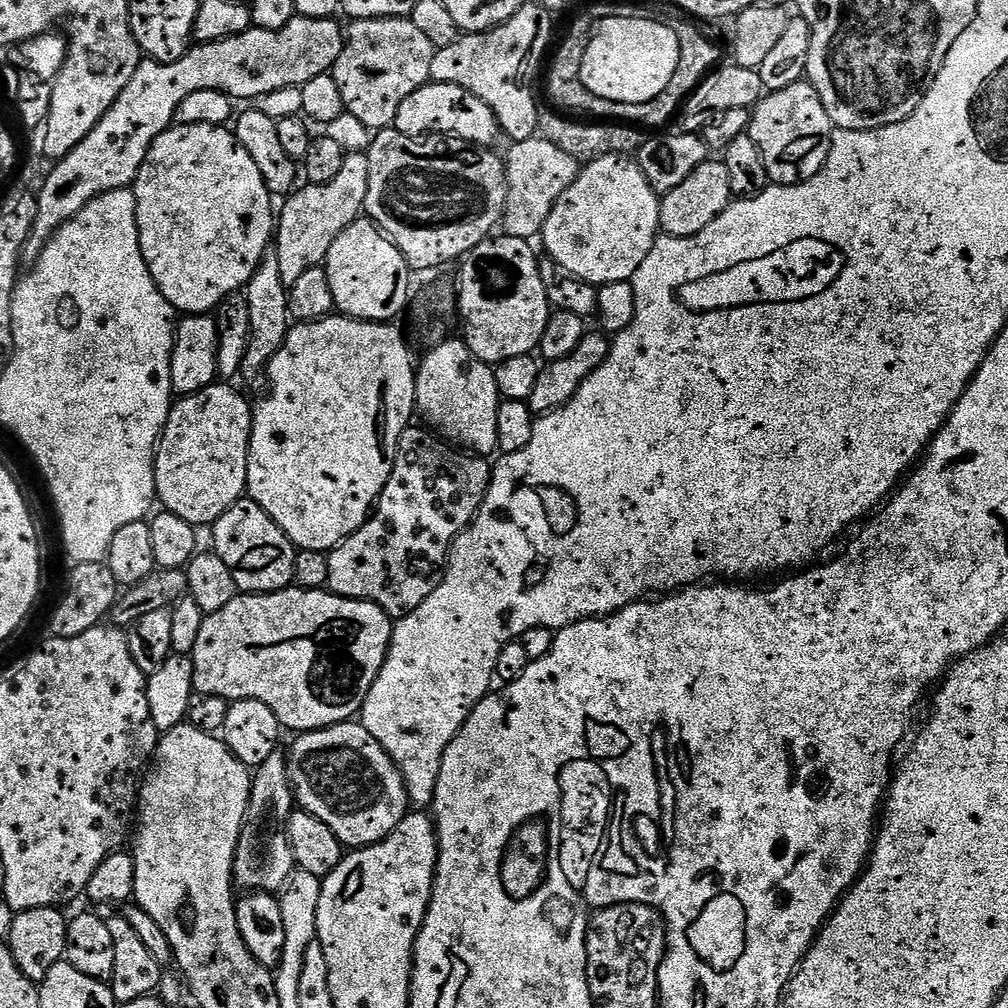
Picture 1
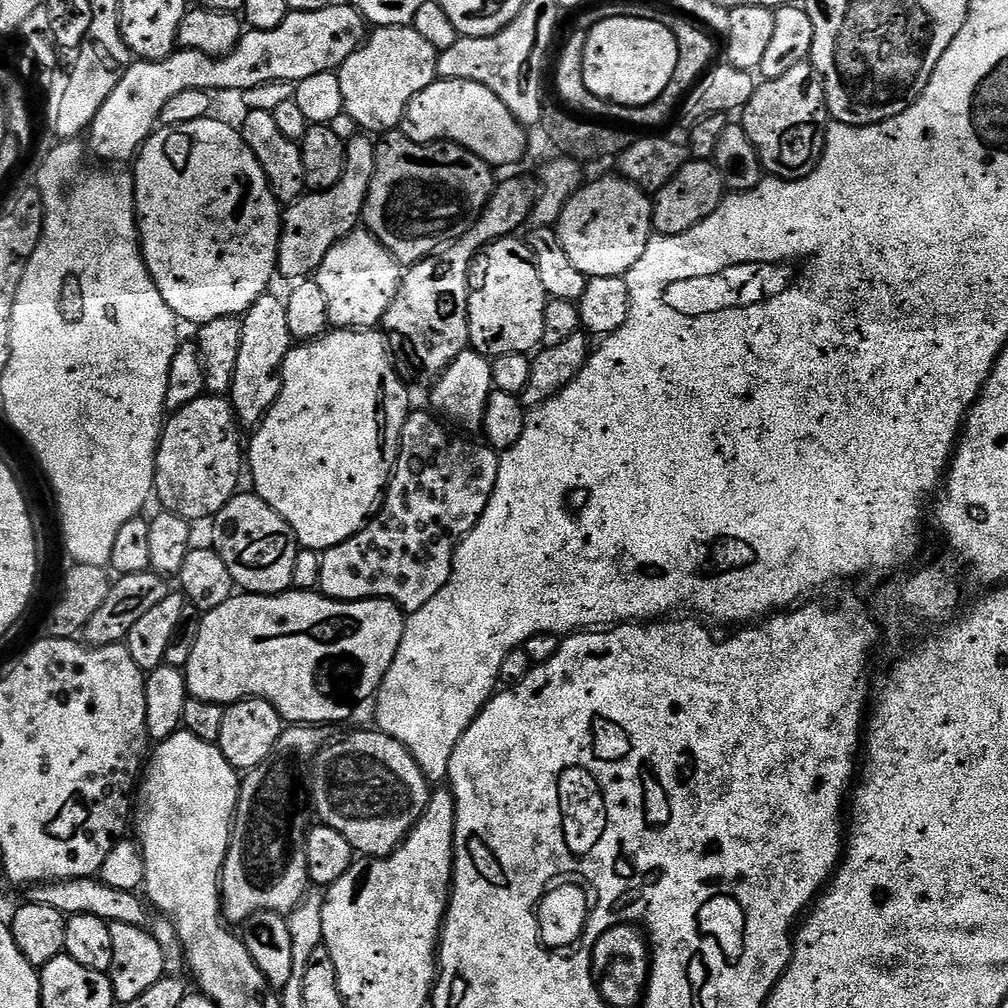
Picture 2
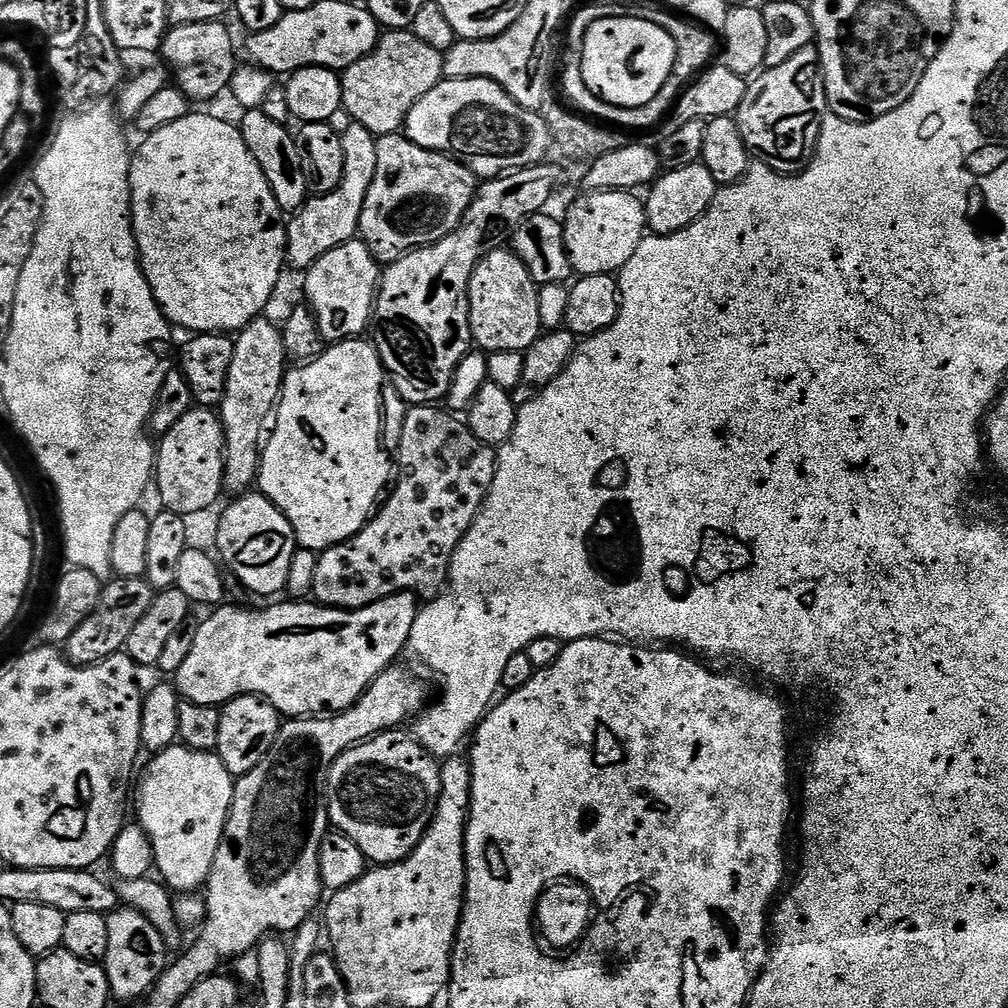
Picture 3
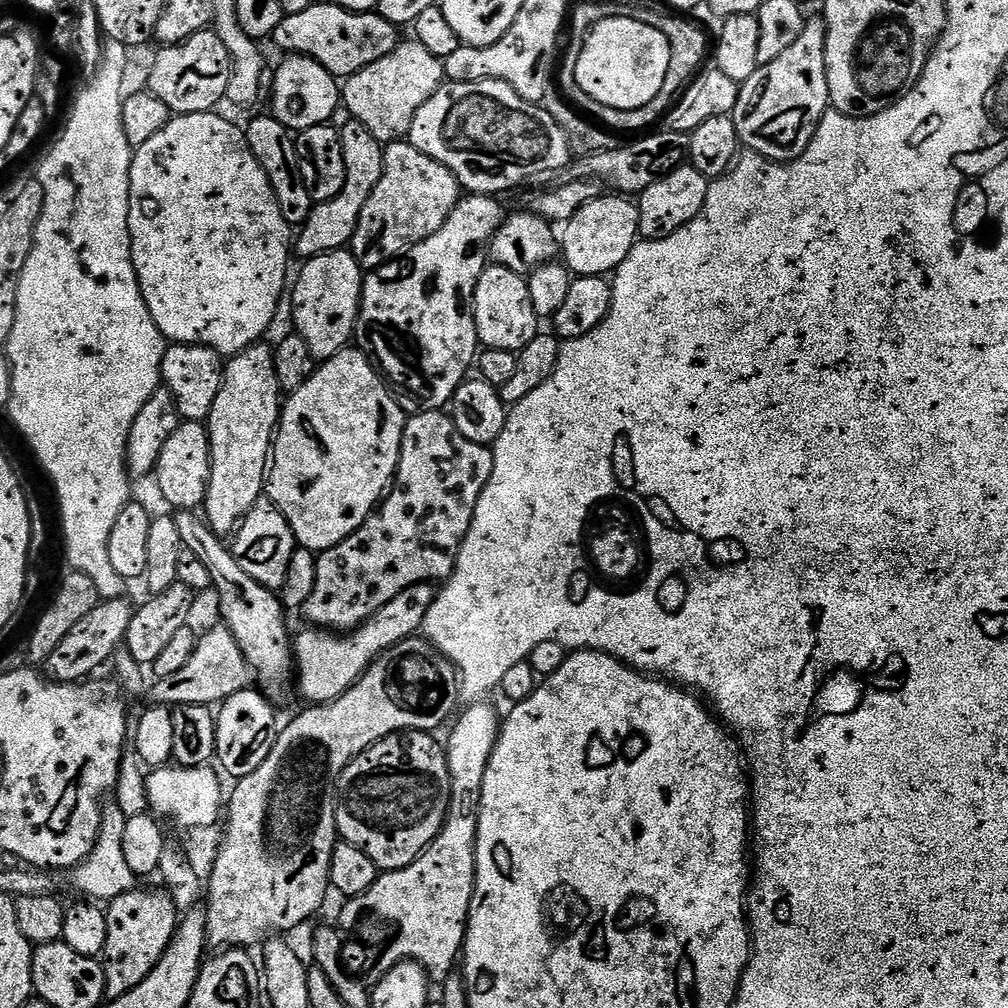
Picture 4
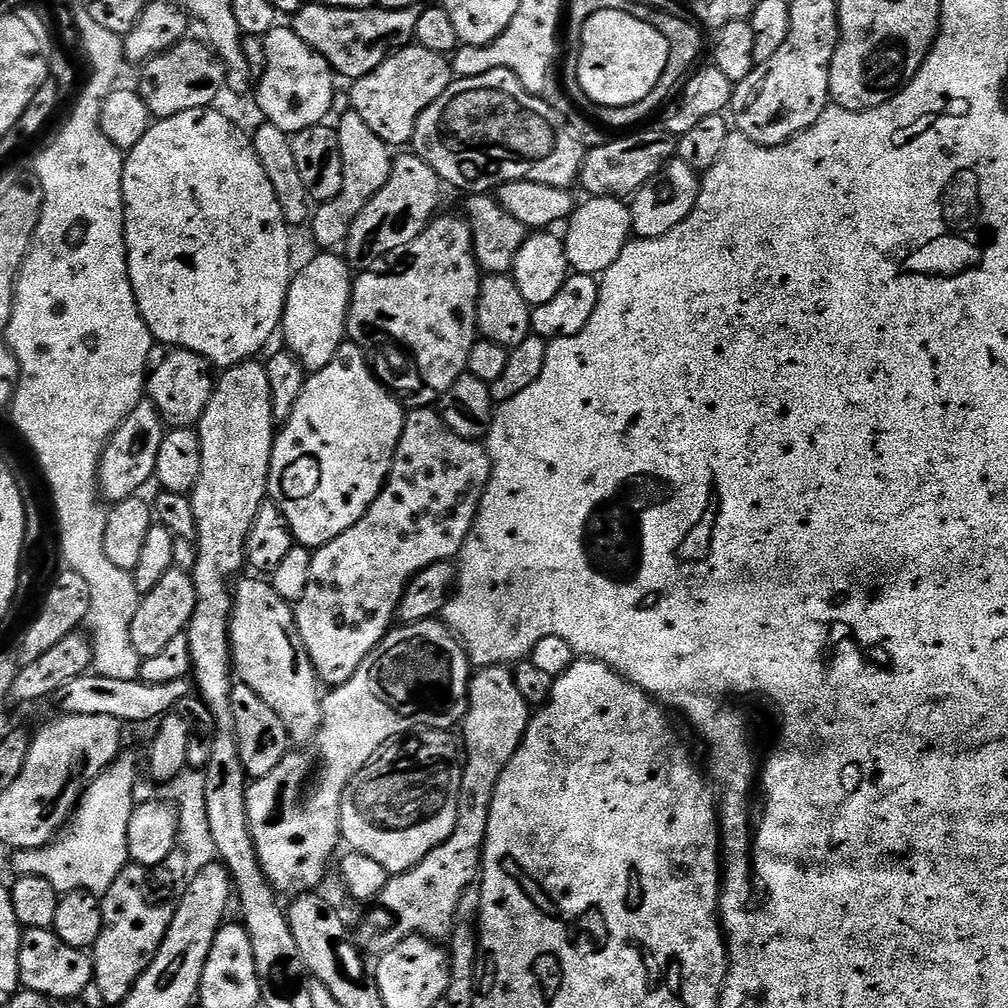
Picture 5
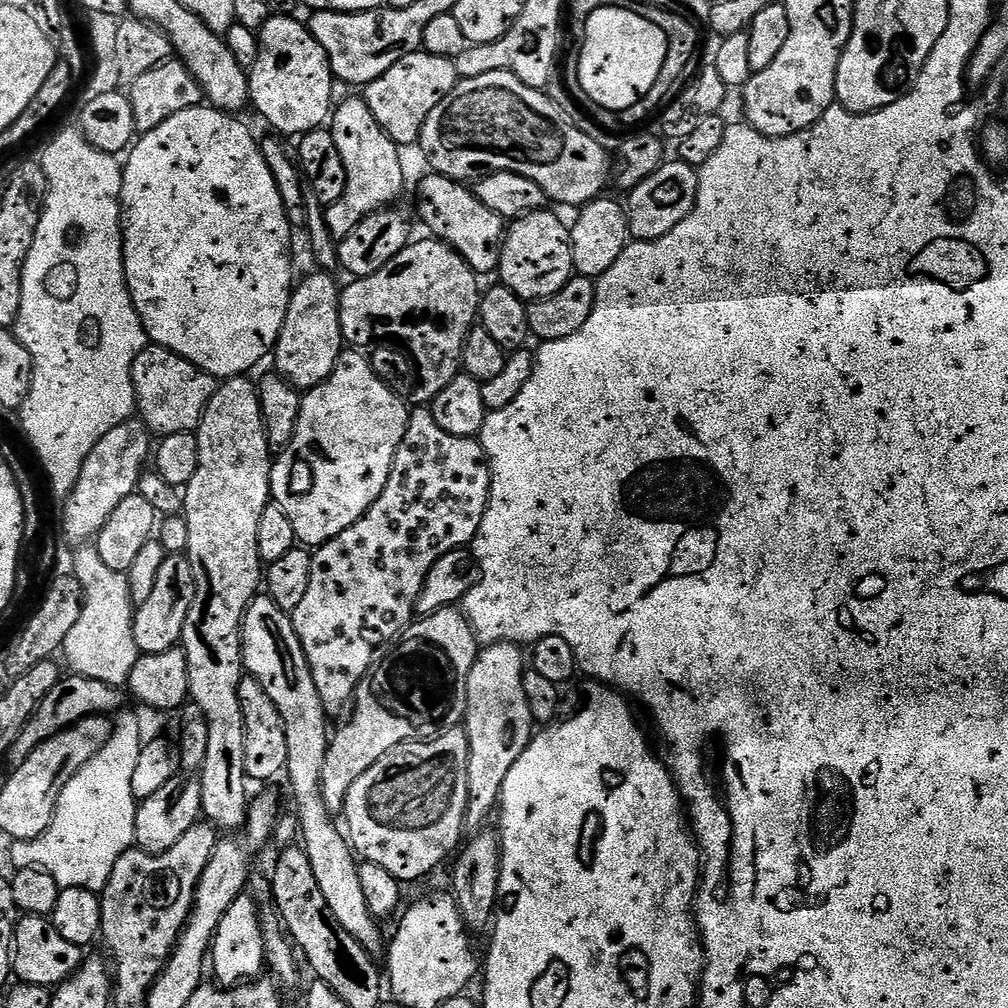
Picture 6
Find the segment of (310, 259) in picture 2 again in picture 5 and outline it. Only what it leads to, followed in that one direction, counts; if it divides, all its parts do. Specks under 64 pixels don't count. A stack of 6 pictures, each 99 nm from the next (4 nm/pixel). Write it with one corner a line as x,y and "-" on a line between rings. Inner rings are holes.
345,112
340,124
335,125
338,146
342,150
342,190
338,190
333,200
319,205
310,216
312,236
320,250
336,250
339,244
341,247
347,241
354,218
362,214
366,202
370,202
370,198
374,198
374,194
378,194
378,190
382,190
392,176
393,149
382,142
382,138
378,138
370,126
366,126
365,120
357,112

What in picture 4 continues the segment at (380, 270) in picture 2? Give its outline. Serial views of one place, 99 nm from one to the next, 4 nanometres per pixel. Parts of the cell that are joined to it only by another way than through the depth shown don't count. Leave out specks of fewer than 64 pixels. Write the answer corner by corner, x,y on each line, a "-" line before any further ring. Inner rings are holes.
337,250
335,252
322,252
318,256
314,256
303,261
304,269
300,273
295,273
294,283
290,288
290,296
292,292
292,324
294,327
295,335
301,336
302,339
306,342
306,346
310,346
310,354
318,362
323,362
334,358
338,353
345,351
349,347
348,339
353,339
354,333
356,331
356,320
360,317
360,291
364,285
365,273
362,271
359,262
353,258
351,251
348,250

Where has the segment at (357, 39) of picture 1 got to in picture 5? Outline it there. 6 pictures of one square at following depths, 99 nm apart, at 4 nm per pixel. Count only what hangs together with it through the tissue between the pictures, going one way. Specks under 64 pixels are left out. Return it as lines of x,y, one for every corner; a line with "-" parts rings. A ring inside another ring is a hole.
413,42
407,48
399,48
394,55
387,56
382,66
370,70
370,74
351,81
350,108
365,120
366,126
370,126
370,130
374,130
378,138
382,138
382,142
386,142
389,146
397,146
396,144
408,146
414,138
418,118
422,118
422,114
433,102
442,98
442,94
452,84
453,79
454,73
448,56
439,56
434,54
434,50
426,50
421,44

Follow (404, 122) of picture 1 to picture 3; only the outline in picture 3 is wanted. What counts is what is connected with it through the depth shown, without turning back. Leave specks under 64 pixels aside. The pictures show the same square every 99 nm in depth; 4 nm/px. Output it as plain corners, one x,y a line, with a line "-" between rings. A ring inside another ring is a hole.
474,78
473,80
443,79
430,90
410,110
406,125
406,135
418,146
431,152
446,152
449,156
462,161
478,178
493,178
516,169
539,165
545,159
548,148
553,147
552,132
546,126
539,112
523,108
502,86
493,80

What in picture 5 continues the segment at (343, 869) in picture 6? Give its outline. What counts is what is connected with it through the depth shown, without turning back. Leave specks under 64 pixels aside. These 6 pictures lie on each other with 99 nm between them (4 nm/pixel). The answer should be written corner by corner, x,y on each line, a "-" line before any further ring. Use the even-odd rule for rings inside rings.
241,579
241,584
234,588
232,621
228,627
234,672
239,683
254,690
278,714
282,726
286,726
289,741
296,746
307,746
324,721
322,681
298,634
293,605
278,598
267,579
256,579
260,580

